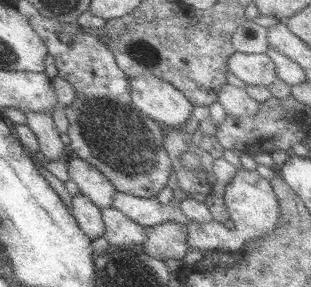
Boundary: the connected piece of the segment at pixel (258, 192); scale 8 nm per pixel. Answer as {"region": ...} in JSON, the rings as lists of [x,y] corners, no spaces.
{"region":[[[239,165],[235,177],[225,186],[223,198],[228,210],[228,218],[234,224],[232,229],[241,234],[241,240],[239,240],[241,244],[239,244],[239,248],[211,248],[211,250],[238,251],[243,248],[245,242],[254,240],[266,232],[274,231],[280,213],[278,198],[270,181],[262,178],[257,171],[252,172]]]}

